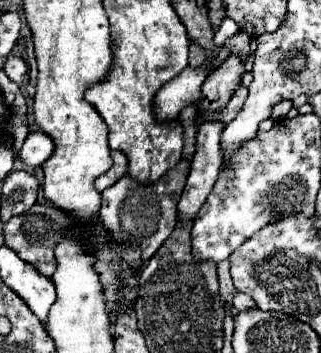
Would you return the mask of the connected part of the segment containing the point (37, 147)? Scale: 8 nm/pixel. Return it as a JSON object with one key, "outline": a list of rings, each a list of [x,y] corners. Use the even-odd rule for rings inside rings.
{"outline":[[[29,132],[17,156],[25,166],[37,168],[51,156],[51,152],[53,152],[53,142],[49,140],[49,136],[45,136],[43,132]]]}

